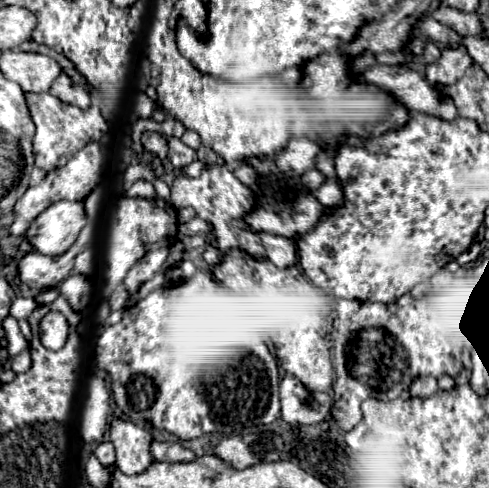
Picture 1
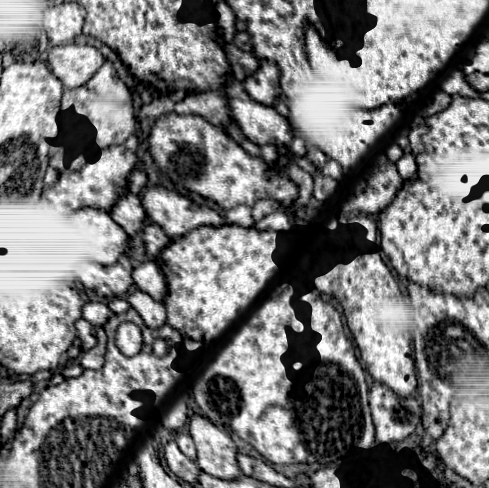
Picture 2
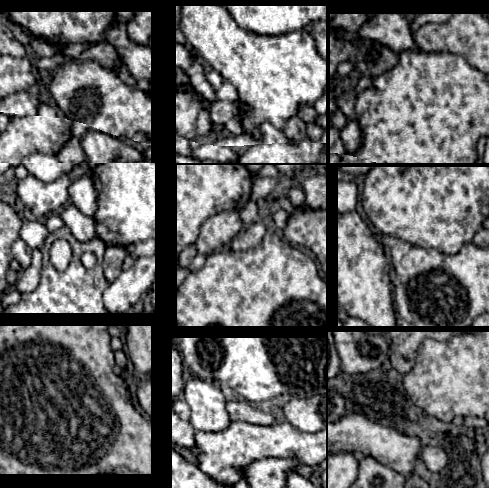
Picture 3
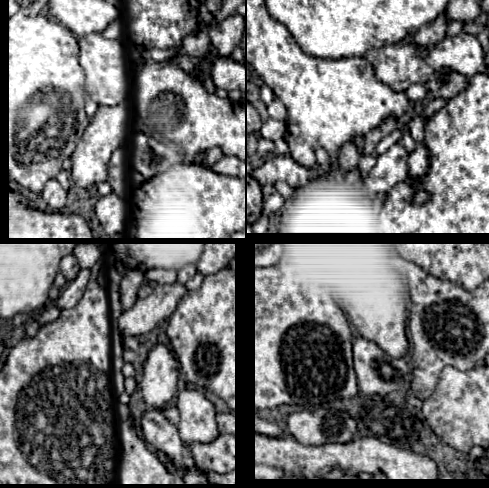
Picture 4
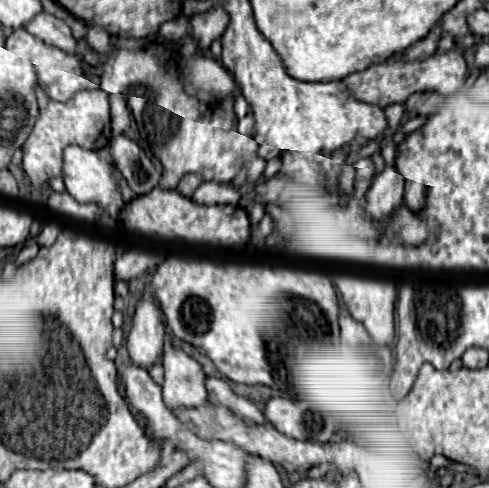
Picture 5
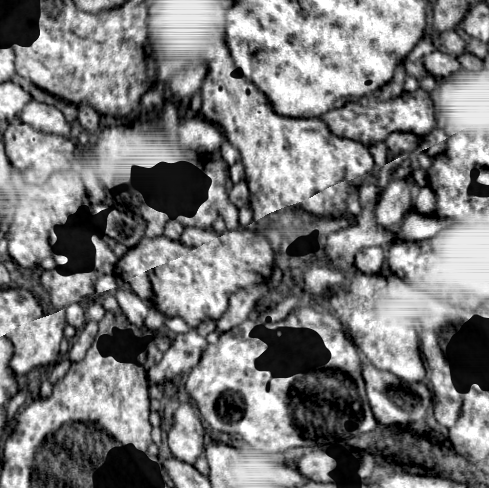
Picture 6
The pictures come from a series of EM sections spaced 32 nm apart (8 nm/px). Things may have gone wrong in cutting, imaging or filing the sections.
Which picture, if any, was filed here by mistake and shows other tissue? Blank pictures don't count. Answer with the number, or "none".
none

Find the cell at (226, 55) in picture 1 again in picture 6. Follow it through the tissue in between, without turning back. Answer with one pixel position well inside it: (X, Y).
(332, 31)

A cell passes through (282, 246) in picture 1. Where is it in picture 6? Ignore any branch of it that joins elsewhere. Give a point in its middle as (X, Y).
(370, 261)

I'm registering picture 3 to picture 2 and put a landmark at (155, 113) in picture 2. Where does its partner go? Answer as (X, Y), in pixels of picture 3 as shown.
(55, 66)

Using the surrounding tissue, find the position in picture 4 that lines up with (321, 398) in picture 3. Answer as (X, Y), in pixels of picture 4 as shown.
(328, 411)

